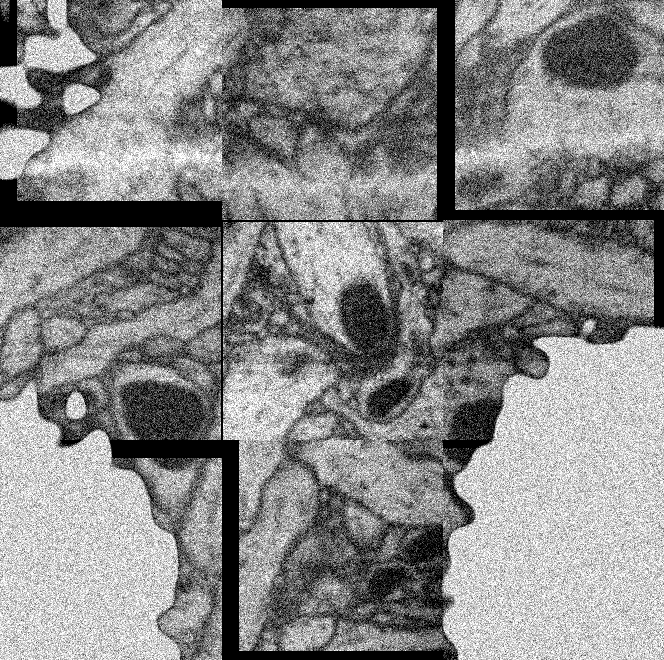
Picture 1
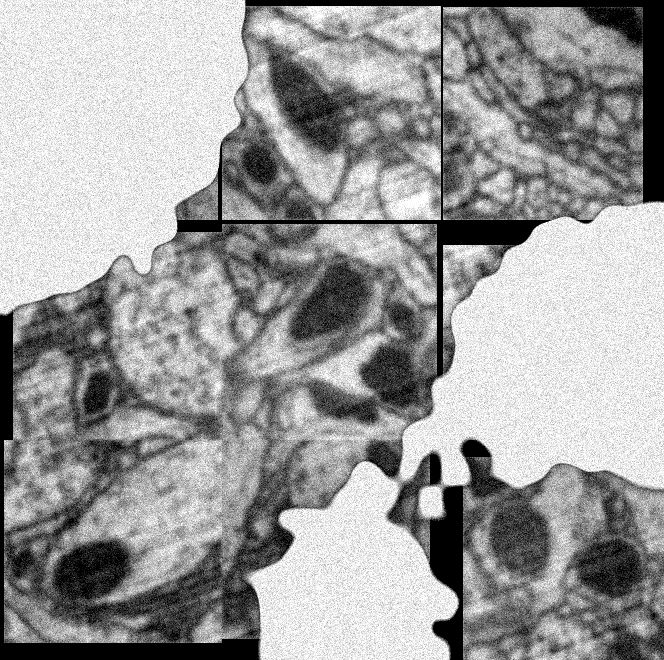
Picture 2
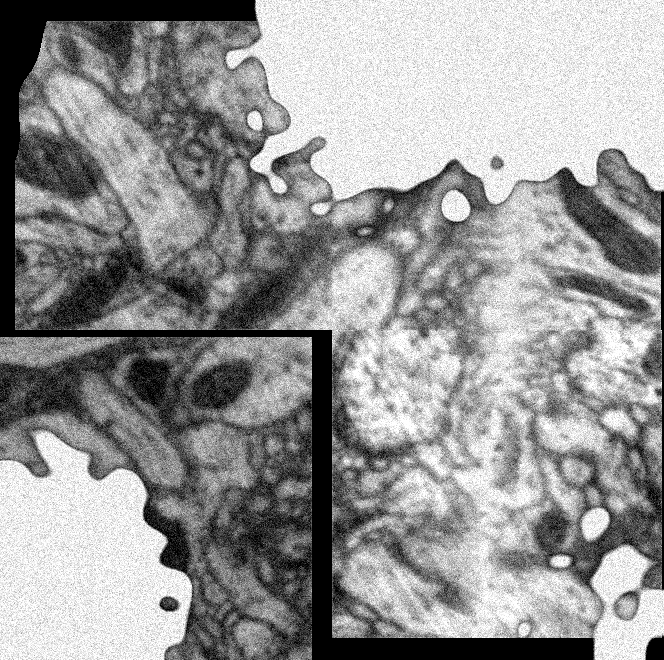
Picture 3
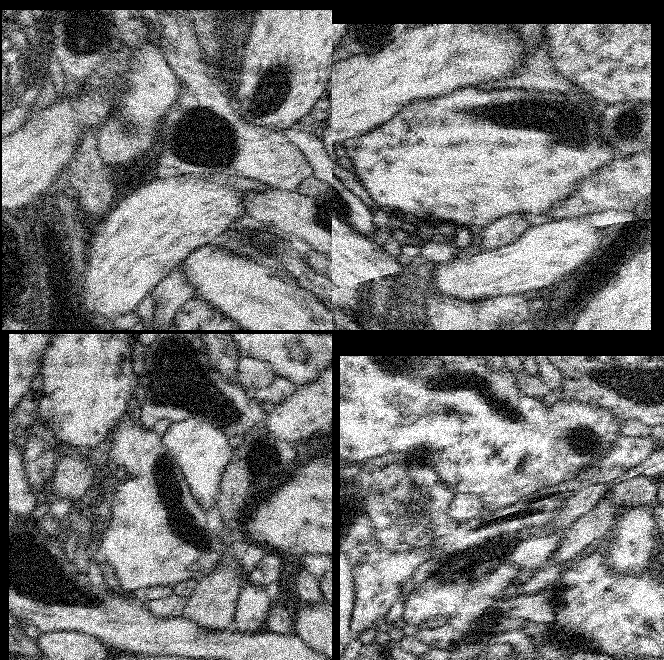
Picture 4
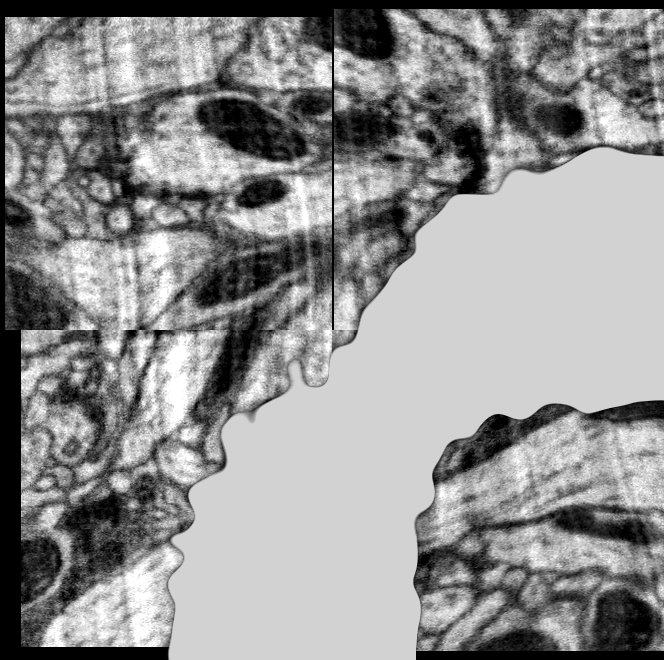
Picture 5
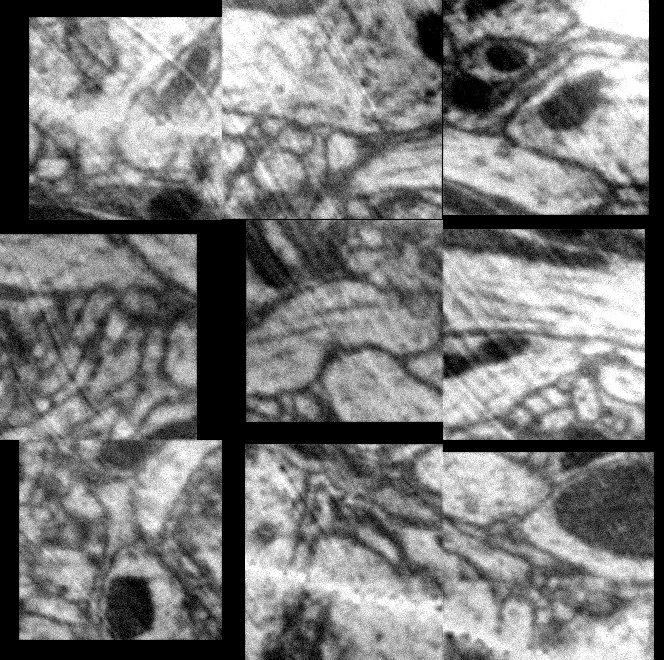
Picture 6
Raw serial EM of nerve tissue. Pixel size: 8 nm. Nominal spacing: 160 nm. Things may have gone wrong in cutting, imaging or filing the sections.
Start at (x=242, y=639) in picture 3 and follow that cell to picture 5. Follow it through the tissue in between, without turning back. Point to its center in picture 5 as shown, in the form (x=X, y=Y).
(x=436, y=610)

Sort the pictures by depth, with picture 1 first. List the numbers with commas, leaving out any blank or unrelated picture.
1, 2, 4, 3, 5, 6

